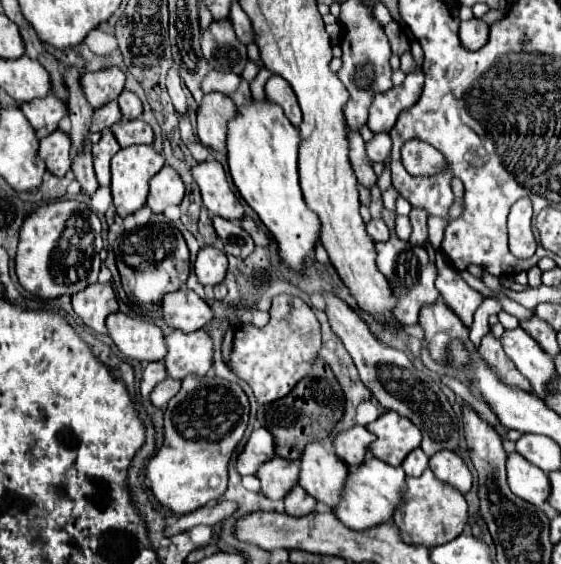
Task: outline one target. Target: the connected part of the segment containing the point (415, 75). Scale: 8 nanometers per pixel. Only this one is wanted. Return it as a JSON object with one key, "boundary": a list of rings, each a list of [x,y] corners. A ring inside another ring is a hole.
{"boundary":[[[419,42],[411,43],[410,52],[416,62],[417,70],[411,72],[401,86],[389,88],[387,92],[373,96],[373,102],[369,108],[369,118],[367,118],[367,126],[373,132],[389,132],[391,126],[395,124],[397,116],[403,110],[411,108],[415,104],[415,100],[419,100],[425,80],[422,70],[424,54]]]}

